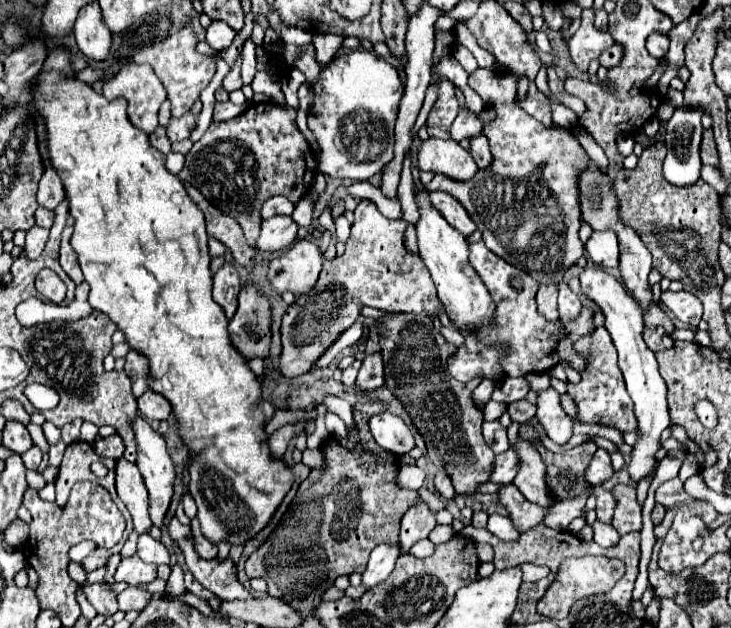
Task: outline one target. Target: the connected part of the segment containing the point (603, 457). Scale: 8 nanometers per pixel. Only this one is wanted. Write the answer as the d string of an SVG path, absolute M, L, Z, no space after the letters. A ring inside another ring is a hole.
M599 448L595 452L595 458L591 460L591 466L587 470L587 480L591 484L605 484L613 476L613 466L611 466L611 456L607 454L605 448Z

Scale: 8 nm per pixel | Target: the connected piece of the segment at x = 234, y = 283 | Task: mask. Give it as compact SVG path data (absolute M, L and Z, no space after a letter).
M225 262L213 274L213 300L223 308L225 316L231 318L237 310L237 294L239 294L239 270L235 264Z

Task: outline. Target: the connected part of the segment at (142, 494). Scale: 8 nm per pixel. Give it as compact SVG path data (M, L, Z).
M127 460L115 462L115 488L133 518L135 530L139 534L147 532L151 526L151 518L147 512L147 508L149 508L147 488L145 488L143 476L139 474L139 470L133 462L127 462Z

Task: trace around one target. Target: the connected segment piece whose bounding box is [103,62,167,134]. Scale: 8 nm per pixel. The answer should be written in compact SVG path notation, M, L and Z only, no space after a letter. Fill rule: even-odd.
M129 62L103 84L103 96L107 100L117 96L127 98L129 120L139 130L151 134L159 126L157 112L167 98L167 92L151 66Z

